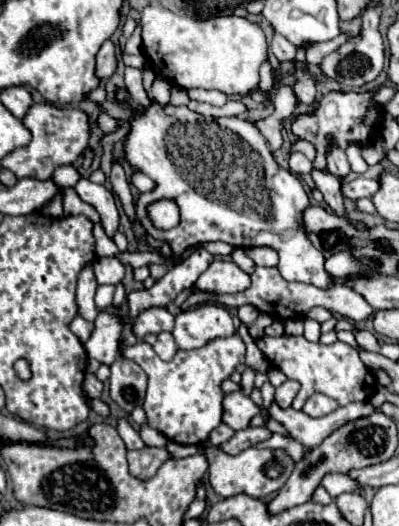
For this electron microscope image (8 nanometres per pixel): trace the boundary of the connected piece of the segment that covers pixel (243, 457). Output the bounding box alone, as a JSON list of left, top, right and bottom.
[202,442,294,498]

